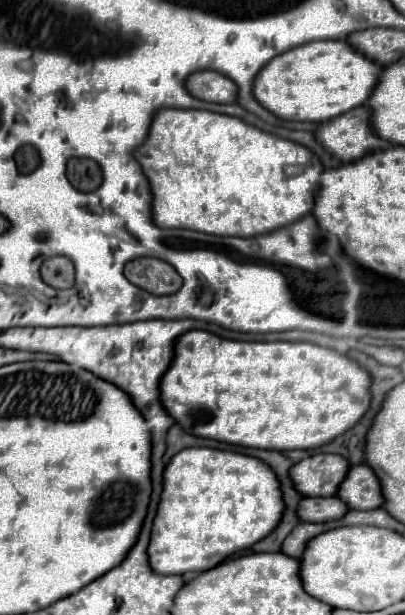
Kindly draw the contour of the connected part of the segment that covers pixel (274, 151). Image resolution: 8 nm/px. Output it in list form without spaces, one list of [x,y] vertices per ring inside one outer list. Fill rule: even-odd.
[[[159,109],[151,121],[147,141],[135,151],[135,159],[145,169],[145,177],[151,185],[151,213],[155,225],[231,237],[263,235],[309,215],[319,185],[317,179],[323,173],[321,161],[307,147],[263,133],[237,117],[205,109]]]

